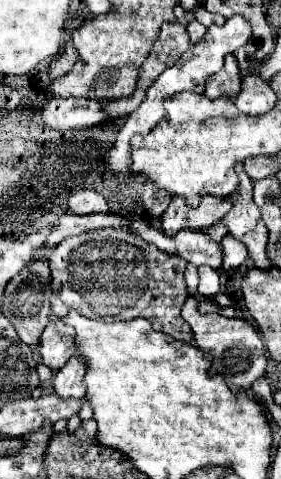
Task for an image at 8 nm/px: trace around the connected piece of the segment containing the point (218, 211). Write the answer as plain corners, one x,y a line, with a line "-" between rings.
206,195
199,206
188,206
185,199
173,196
168,208
161,217
163,232
174,236
182,229
205,230
217,223
231,210
228,198

